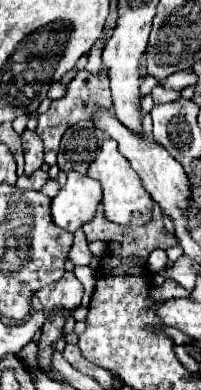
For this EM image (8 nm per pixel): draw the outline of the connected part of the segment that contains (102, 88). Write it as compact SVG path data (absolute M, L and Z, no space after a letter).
M103 69L103 73L97 77L97 75L91 75L89 71L79 71L77 77L69 83L67 87L67 95L63 99L57 99L57 101L51 101L51 107L47 113L41 113L39 119L37 119L37 135L41 137L43 141L43 147L45 147L45 163L47 165L55 165L57 161L57 149L59 149L59 141L63 137L63 133L83 121L83 119L91 119L93 113L97 113L99 109L107 109L111 111L113 109L113 103L111 103L111 91L109 91L109 79L107 79L107 69Z

